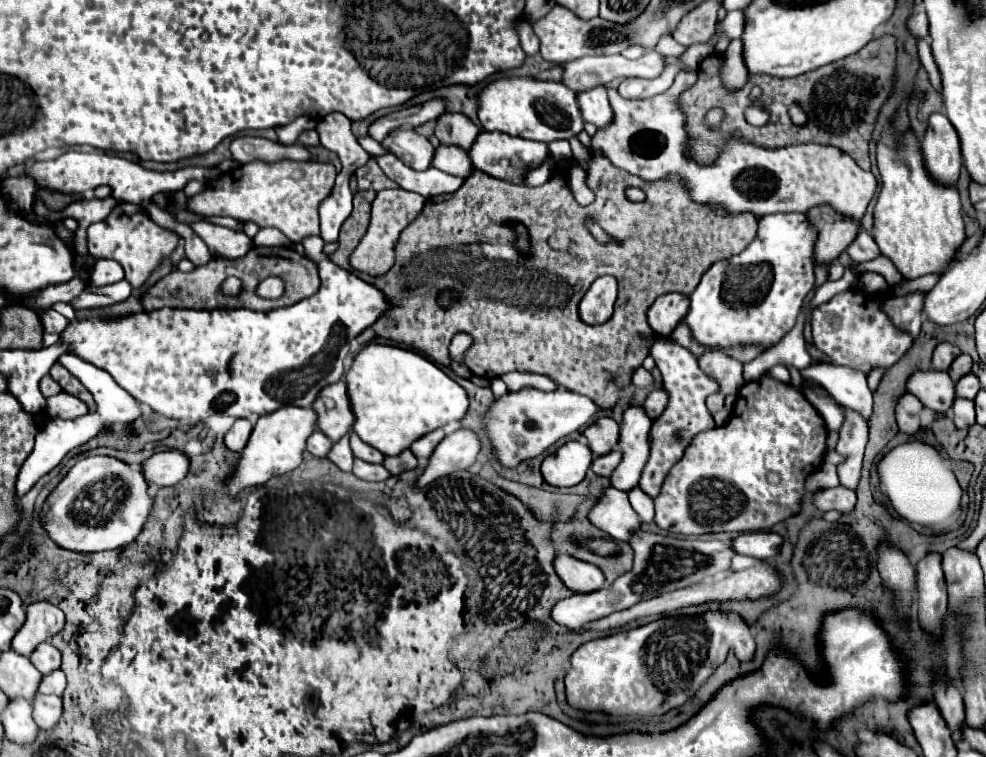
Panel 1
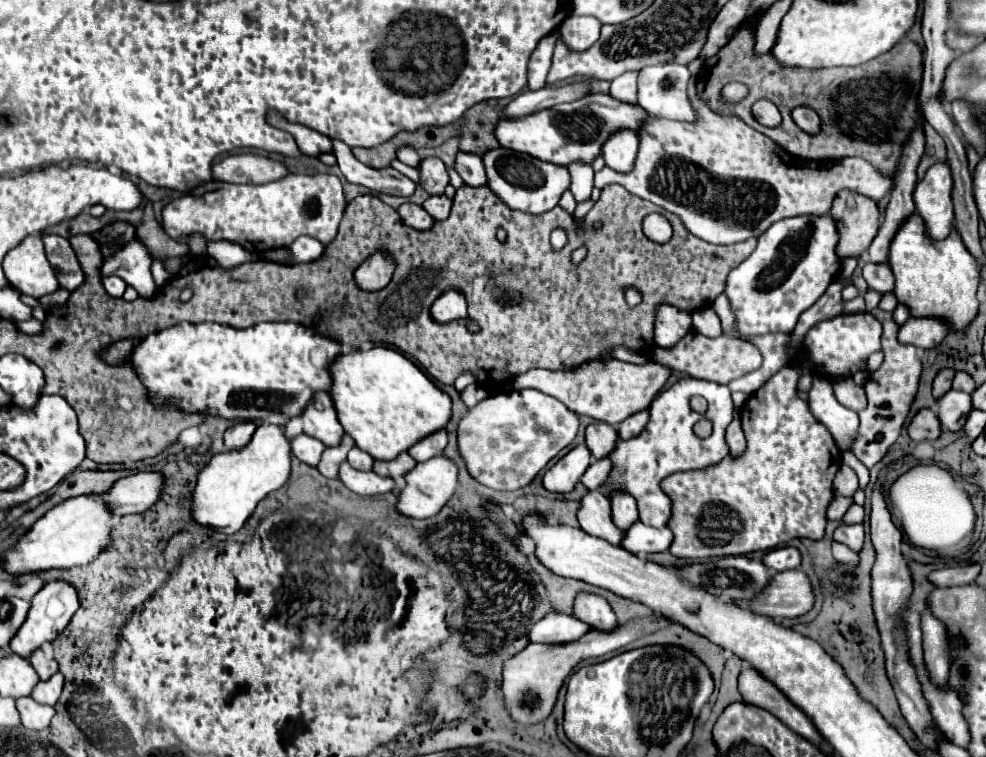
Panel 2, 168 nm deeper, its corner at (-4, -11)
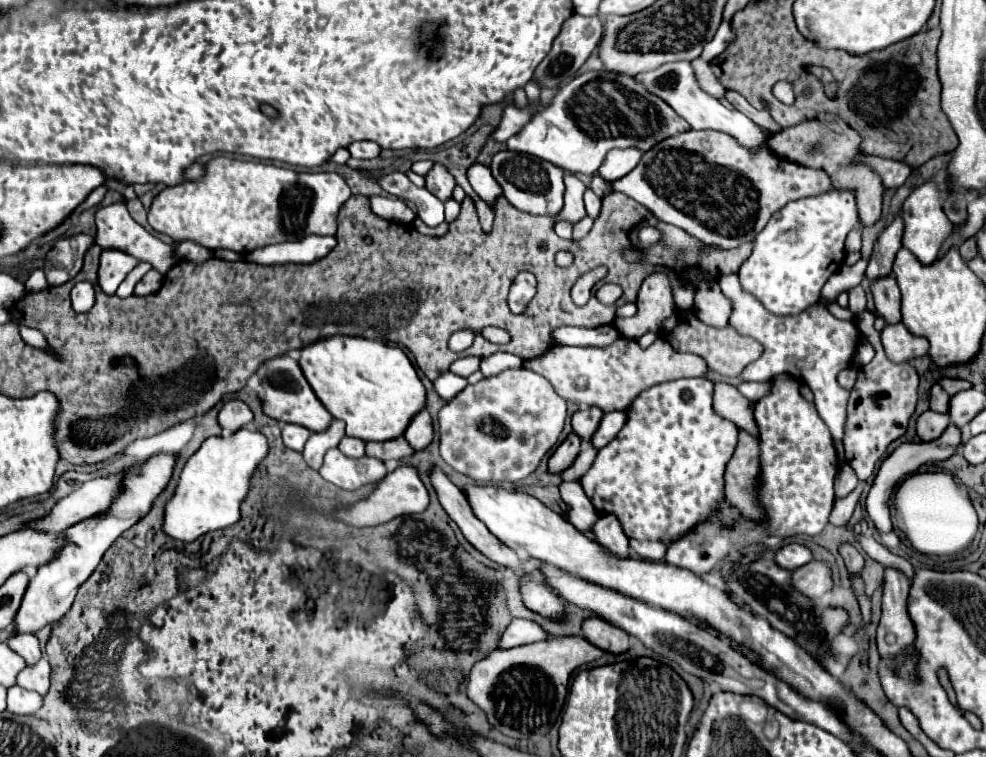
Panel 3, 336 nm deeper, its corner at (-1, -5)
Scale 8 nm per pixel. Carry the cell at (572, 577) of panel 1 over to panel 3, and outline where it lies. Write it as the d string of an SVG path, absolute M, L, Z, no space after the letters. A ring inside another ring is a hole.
M599 617L585 619L583 633L585 633L585 639L589 639L589 643L593 643L595 647L599 647L607 653L613 653L613 655L627 653L631 647L631 639L625 631L611 627L609 623L605 623Z

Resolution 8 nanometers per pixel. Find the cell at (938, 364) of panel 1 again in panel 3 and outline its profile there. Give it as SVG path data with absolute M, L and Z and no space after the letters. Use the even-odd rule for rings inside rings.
M935 383L933 385L933 389L931 389L931 411L935 411L935 413L947 413L949 411L949 395L941 389L941 385L939 383Z

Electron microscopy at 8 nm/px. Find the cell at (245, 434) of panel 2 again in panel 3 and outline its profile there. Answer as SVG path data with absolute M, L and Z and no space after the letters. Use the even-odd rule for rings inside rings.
M227 401L221 411L219 411L219 425L227 427L227 429L241 429L243 425L253 421L253 413L251 409L243 403L243 401Z

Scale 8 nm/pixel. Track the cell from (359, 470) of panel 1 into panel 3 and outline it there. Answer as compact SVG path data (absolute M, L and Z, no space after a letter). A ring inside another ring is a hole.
M331 449L325 455L319 475L341 489L353 491L369 483L379 483L387 475L387 467L383 461L371 459L367 455L359 459L351 459L345 457L339 449Z

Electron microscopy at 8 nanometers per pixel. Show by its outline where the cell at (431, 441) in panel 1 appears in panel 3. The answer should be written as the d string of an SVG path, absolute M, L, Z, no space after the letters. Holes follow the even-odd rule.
M427 409L419 411L415 415L415 419L411 419L411 423L407 425L407 431L403 433L403 437L409 441L409 445L419 451L425 449L431 439L433 439L433 423L431 423L431 415Z

